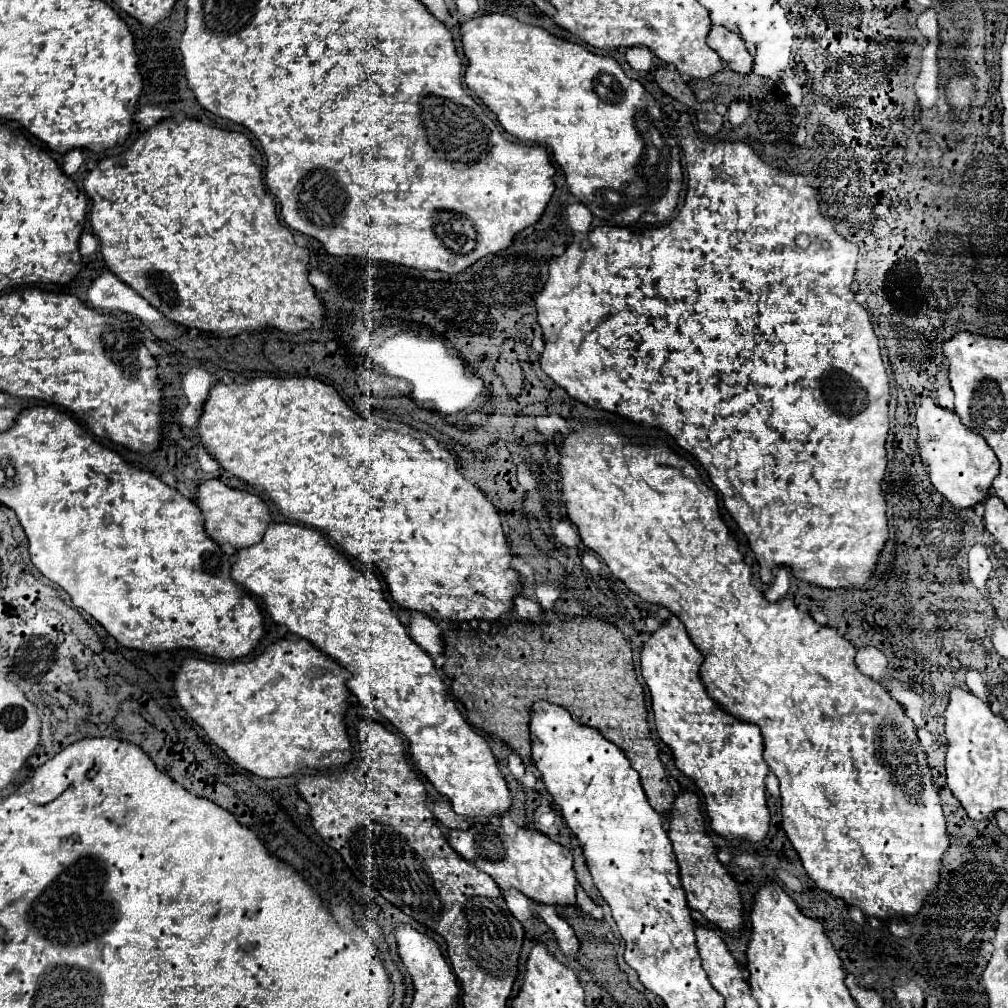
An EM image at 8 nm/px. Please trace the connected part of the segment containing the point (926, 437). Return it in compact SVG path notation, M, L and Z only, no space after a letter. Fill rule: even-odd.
M930 396L924 398L924 402L918 406L916 428L920 458L930 474L934 488L958 508L970 508L976 502L984 502L984 498L990 494L992 480L998 476L998 458L990 446L986 446L982 434L966 428L956 410L934 404Z

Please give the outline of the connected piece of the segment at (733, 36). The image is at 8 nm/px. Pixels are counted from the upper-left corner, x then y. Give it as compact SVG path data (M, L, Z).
M712 26L708 34L708 46L716 50L732 70L740 74L748 74L752 70L752 56L748 54L744 40L736 32L724 26Z

